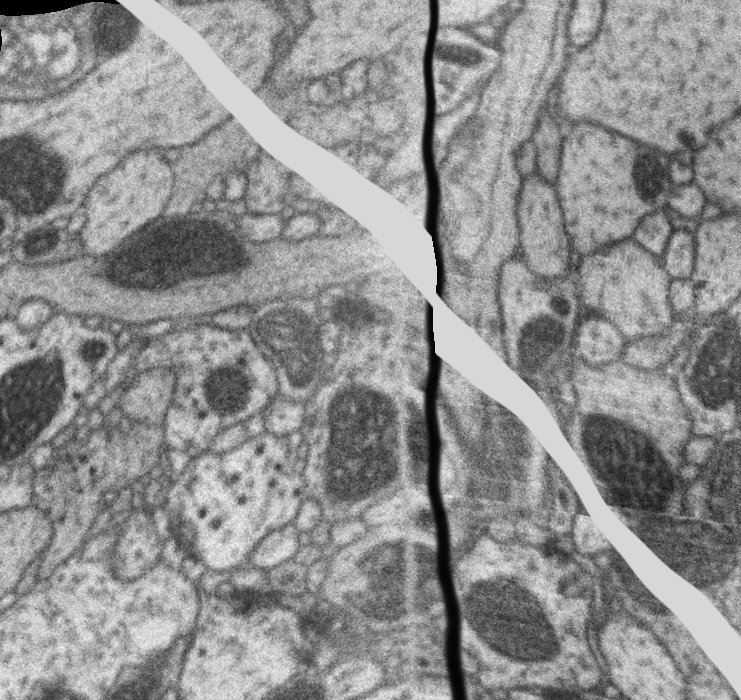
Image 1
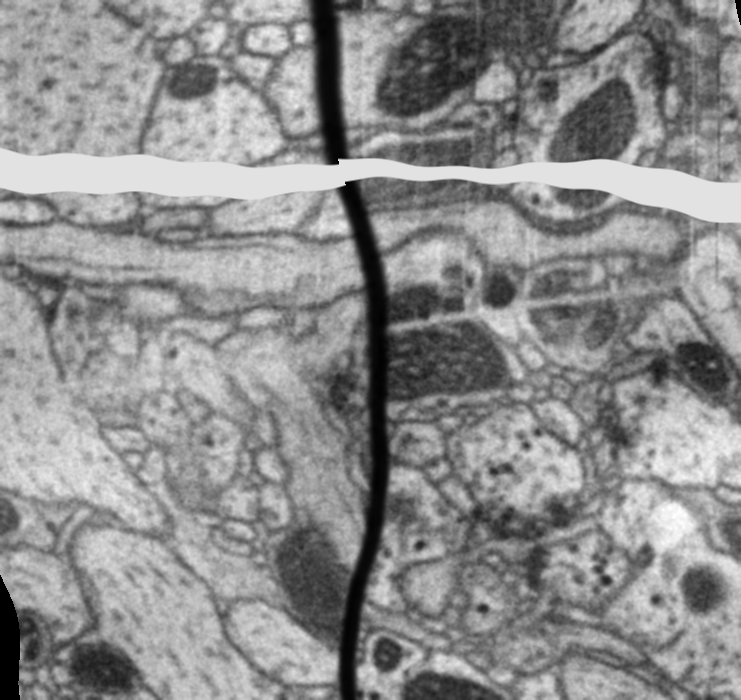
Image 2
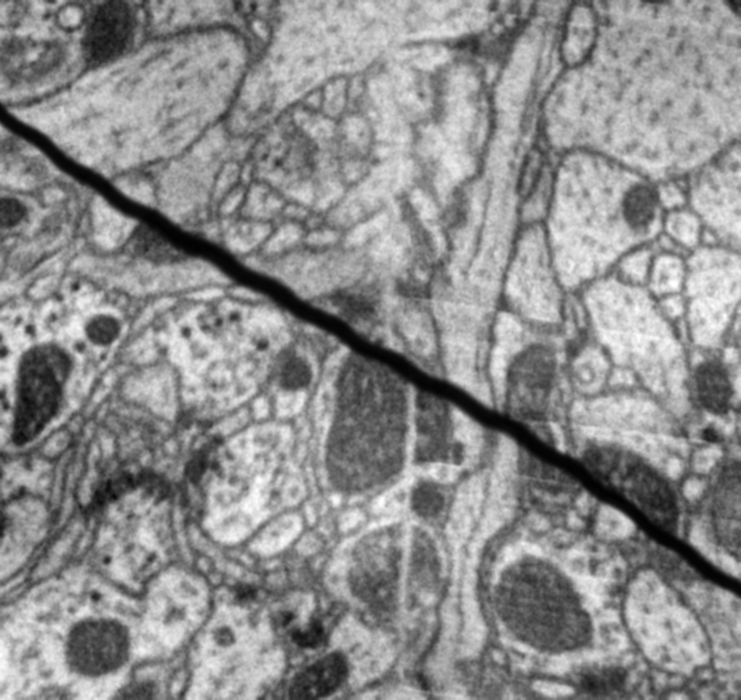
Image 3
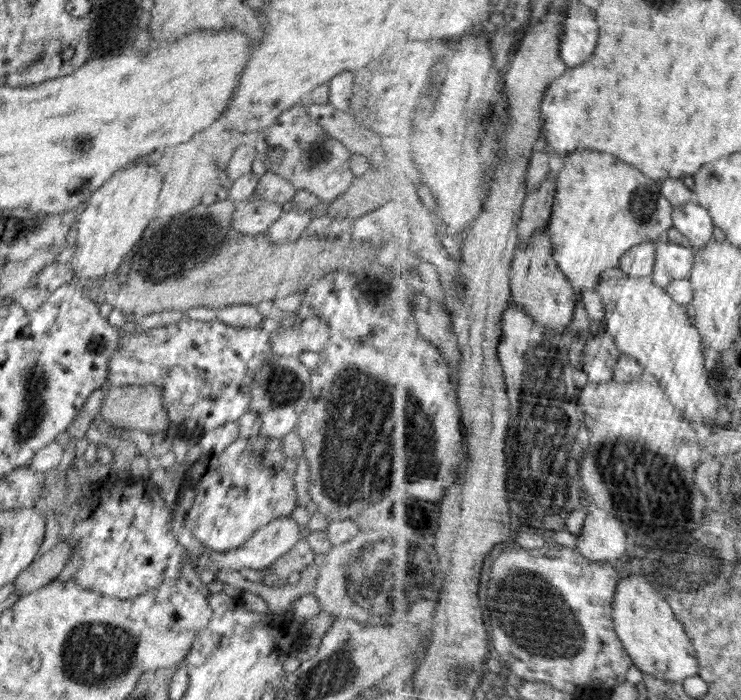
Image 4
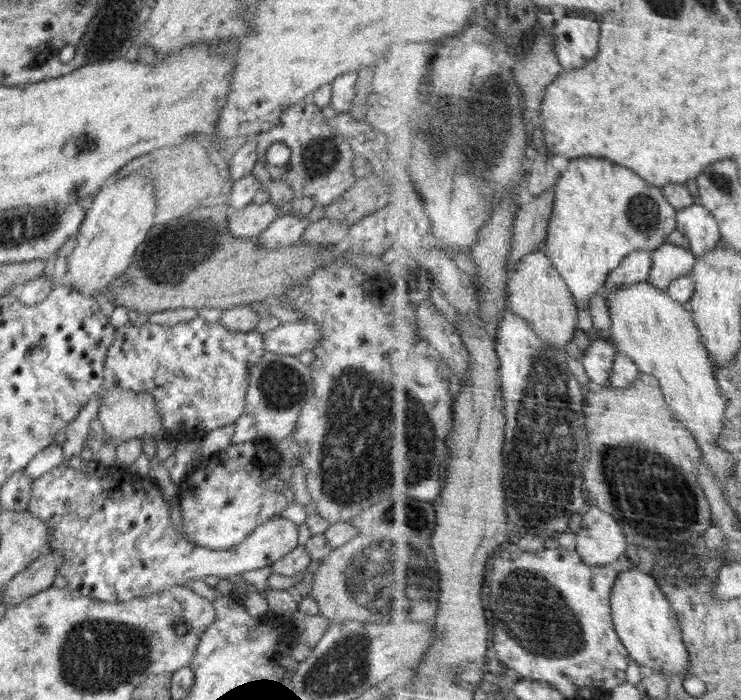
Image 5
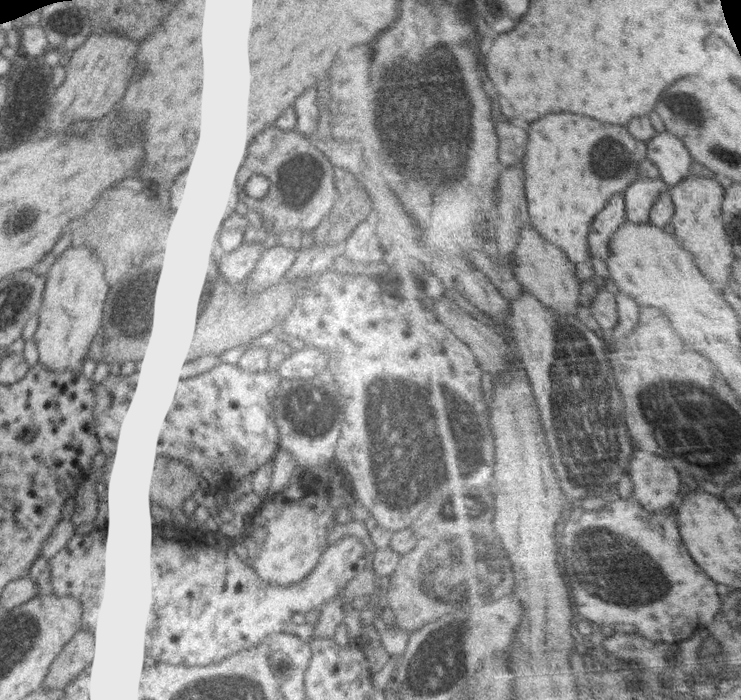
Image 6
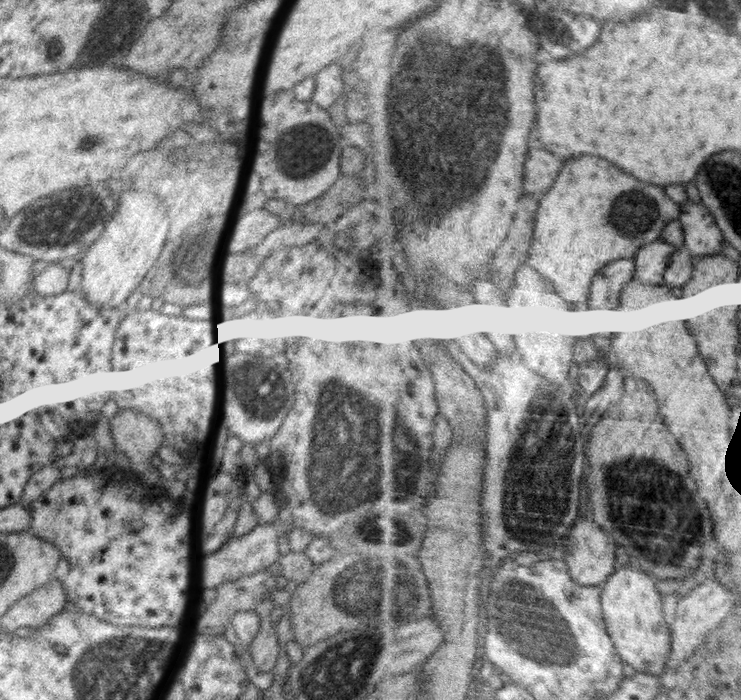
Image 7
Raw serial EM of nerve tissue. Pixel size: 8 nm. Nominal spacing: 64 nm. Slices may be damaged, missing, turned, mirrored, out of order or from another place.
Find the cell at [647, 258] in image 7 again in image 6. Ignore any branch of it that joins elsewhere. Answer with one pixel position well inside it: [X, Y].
[641, 198]

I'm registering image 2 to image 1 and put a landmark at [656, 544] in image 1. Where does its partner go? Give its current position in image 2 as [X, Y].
[509, 30]

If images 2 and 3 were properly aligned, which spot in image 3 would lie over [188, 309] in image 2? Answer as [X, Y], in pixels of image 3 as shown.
[449, 177]

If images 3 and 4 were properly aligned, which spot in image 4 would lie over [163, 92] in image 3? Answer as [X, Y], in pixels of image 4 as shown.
[170, 81]

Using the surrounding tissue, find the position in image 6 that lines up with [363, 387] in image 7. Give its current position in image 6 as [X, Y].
[408, 377]

